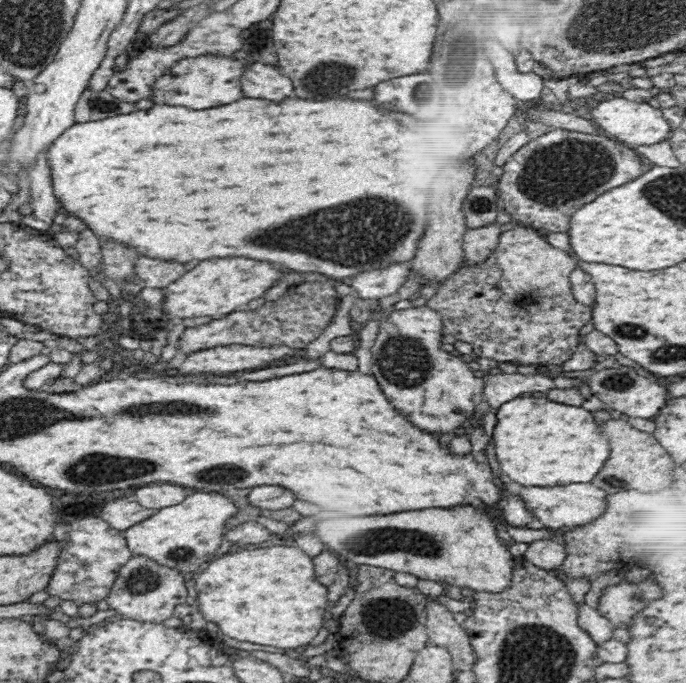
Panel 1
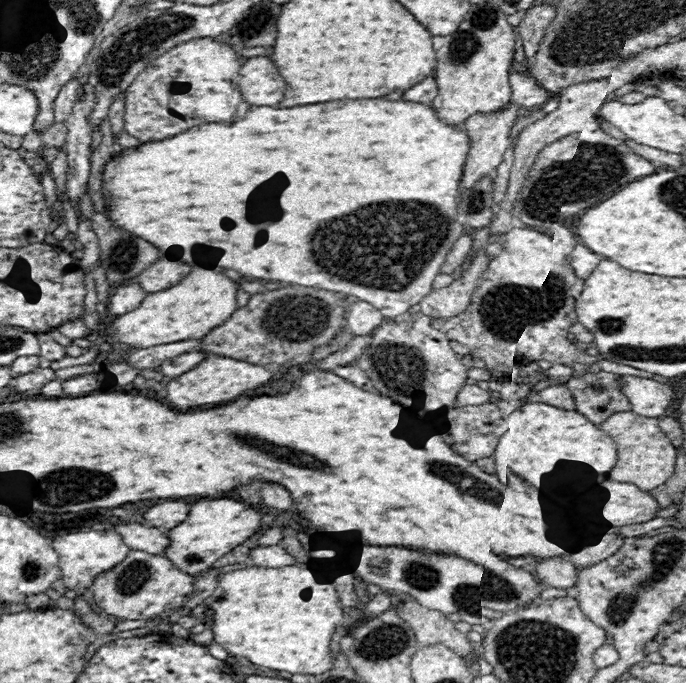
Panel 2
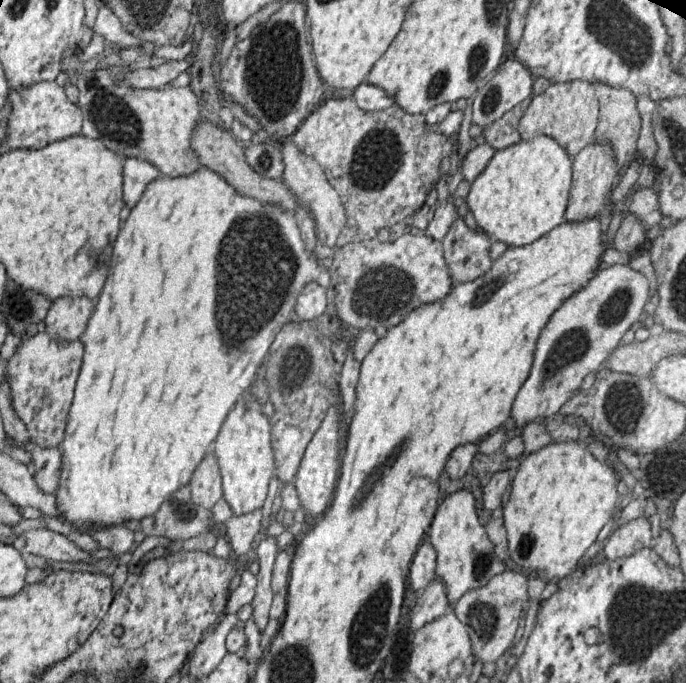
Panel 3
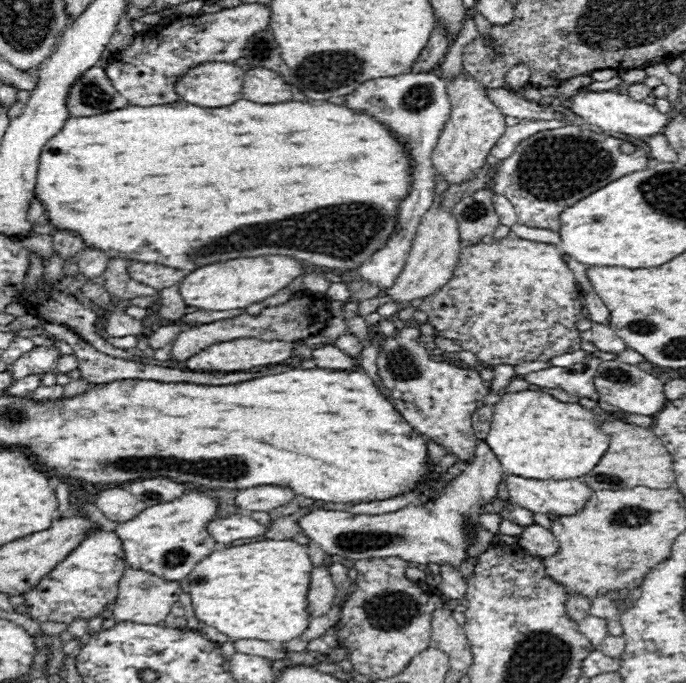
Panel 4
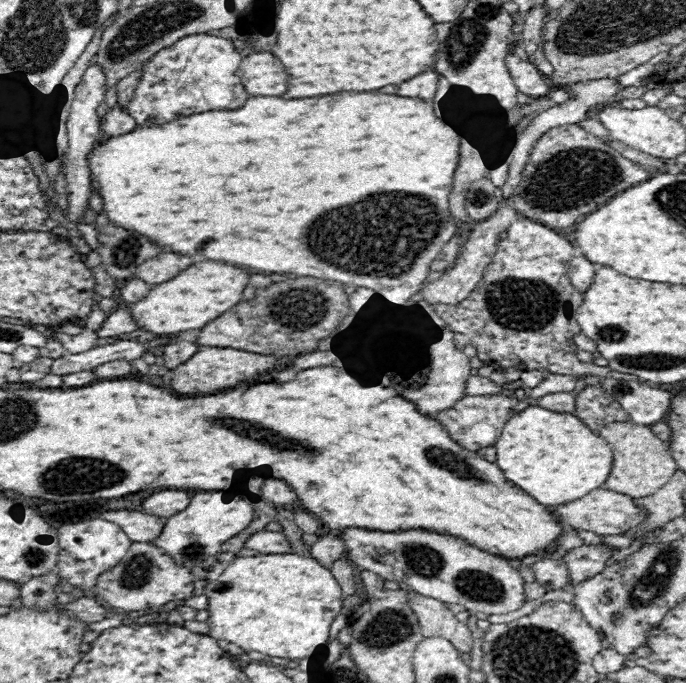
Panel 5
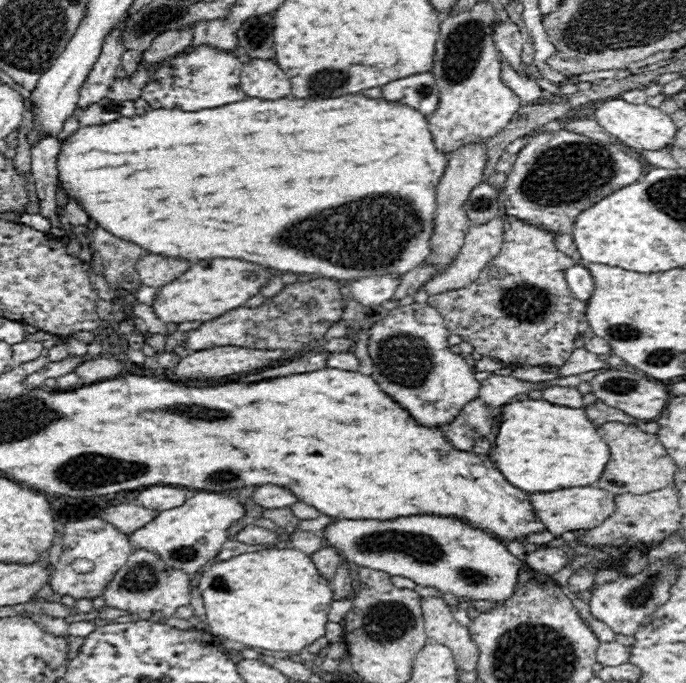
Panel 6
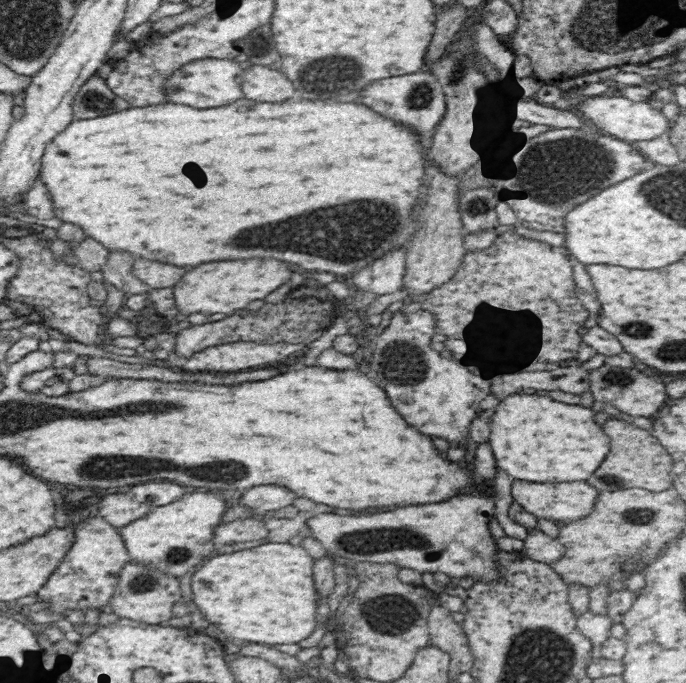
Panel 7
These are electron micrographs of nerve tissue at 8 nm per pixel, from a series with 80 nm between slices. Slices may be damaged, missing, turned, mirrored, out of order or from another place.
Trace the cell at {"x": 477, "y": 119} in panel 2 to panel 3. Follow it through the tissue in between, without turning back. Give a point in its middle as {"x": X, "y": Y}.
{"x": 219, "y": 150}

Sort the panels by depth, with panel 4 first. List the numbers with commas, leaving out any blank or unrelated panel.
4, 7, 1, 6, 3, 5, 2

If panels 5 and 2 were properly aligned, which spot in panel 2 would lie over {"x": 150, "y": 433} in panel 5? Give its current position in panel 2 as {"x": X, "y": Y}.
{"x": 148, "y": 442}

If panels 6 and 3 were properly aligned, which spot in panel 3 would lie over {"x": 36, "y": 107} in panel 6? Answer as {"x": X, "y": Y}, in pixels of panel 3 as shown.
{"x": 11, "y": 538}

